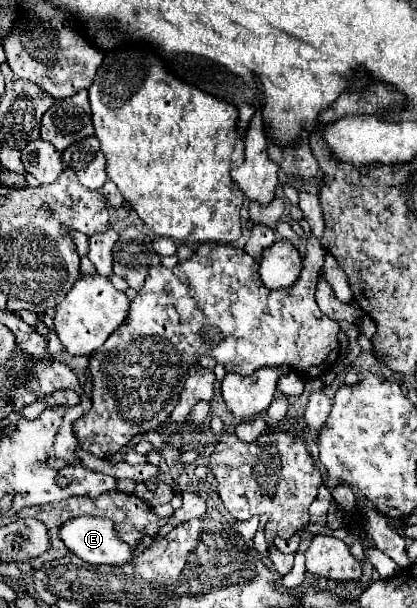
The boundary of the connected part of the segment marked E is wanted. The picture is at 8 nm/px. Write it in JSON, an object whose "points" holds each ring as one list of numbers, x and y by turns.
{"points":[[72,518,62,526,60,538,70,552,94,566,124,566,134,558,134,548,114,534,108,518]]}

